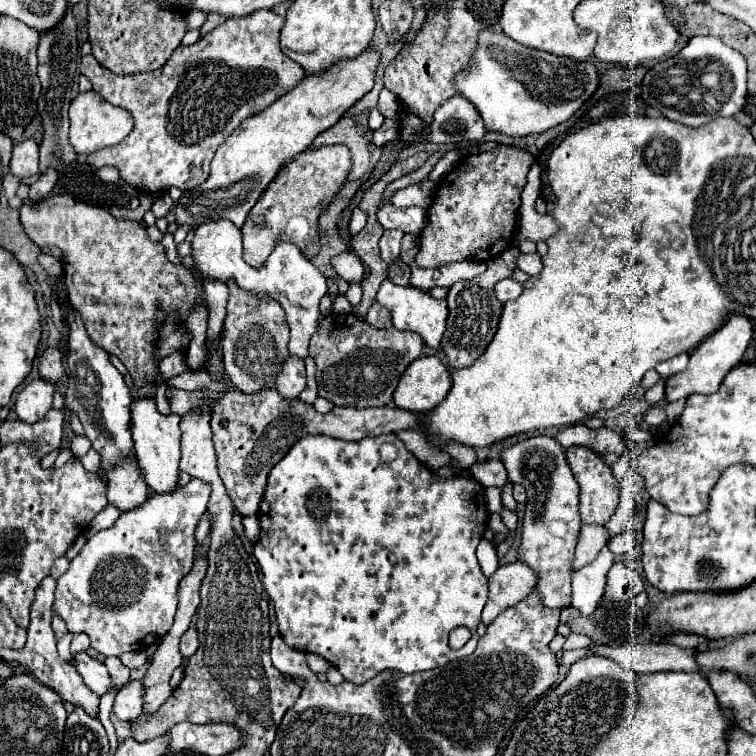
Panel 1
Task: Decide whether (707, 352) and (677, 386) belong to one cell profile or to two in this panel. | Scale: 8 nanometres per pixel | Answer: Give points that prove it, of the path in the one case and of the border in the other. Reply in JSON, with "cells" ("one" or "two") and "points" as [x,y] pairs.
{"cells":"one","points":[[693,372]]}

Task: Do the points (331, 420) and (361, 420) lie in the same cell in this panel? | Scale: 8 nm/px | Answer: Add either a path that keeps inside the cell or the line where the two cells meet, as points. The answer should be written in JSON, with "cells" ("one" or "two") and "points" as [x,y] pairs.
{"cells":"one","points":[[349,427]]}

